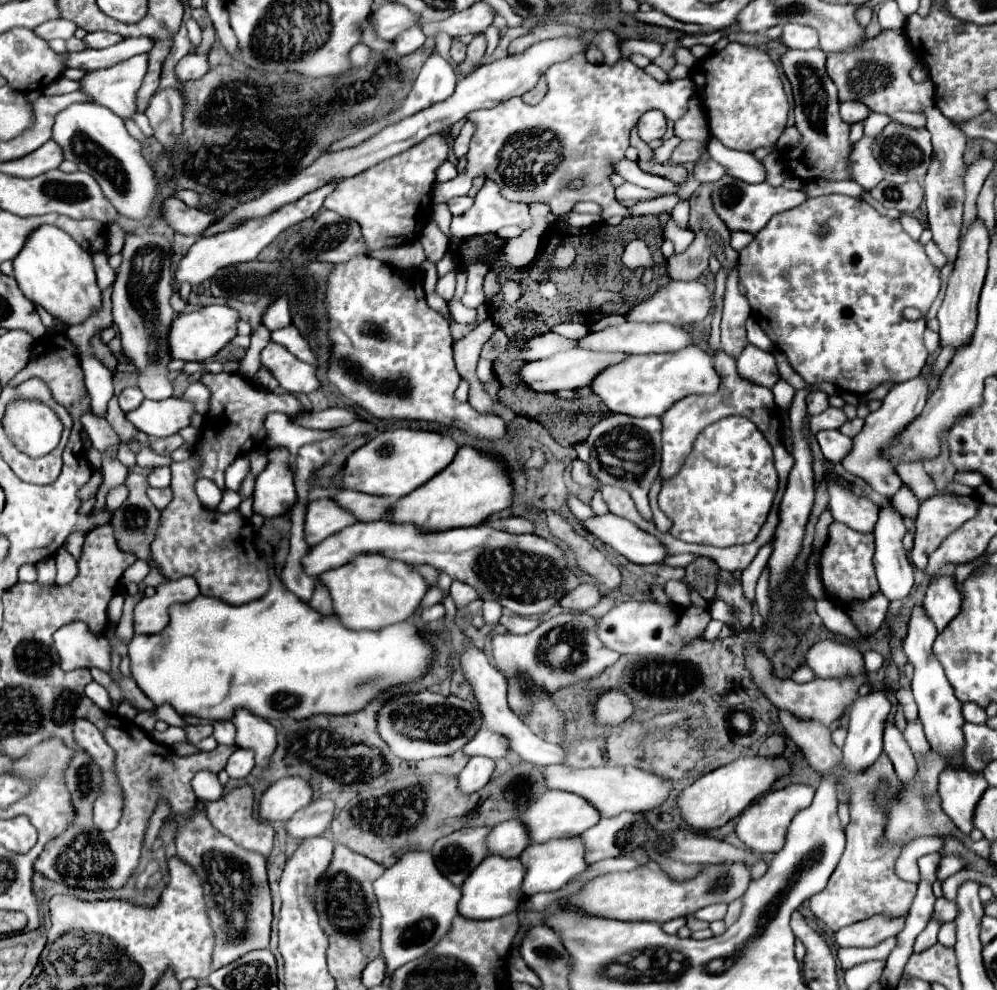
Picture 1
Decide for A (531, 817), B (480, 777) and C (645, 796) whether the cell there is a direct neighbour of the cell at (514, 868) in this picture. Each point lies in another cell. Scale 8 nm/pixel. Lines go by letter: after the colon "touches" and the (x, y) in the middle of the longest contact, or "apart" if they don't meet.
A: apart
B: apart
C: apart

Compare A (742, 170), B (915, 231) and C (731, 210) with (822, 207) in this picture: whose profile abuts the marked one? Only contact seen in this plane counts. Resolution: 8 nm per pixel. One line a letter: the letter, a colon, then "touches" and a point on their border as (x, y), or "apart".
A: apart
B: touches (906, 231)
C: touches (781, 211)

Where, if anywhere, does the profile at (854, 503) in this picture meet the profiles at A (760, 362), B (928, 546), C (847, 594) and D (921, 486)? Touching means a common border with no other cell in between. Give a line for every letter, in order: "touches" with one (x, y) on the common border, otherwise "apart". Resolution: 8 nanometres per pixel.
A: apart
B: apart
C: touches (852, 528)
D: apart

